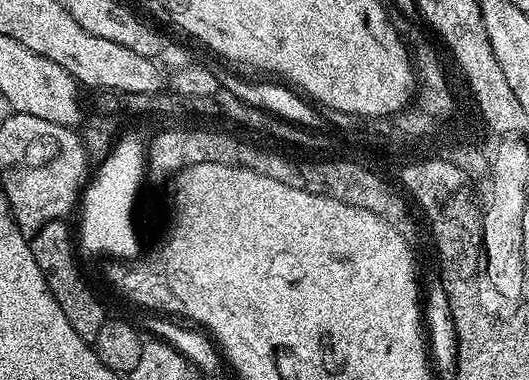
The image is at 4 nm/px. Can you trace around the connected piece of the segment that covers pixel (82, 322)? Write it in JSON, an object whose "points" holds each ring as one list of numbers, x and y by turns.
{"points":[[51,220,48,224,42,224,39,231,30,237,29,243,33,250,33,258,37,266,41,266,53,298,57,298,57,306,61,306,65,318,69,318,69,326,73,326,73,330,77,330,77,334,81,334,83,340,94,342,101,326,109,318,109,312,103,309,102,302,87,285,87,280,75,261,76,245,71,245,71,232,65,225,63,220]]}

